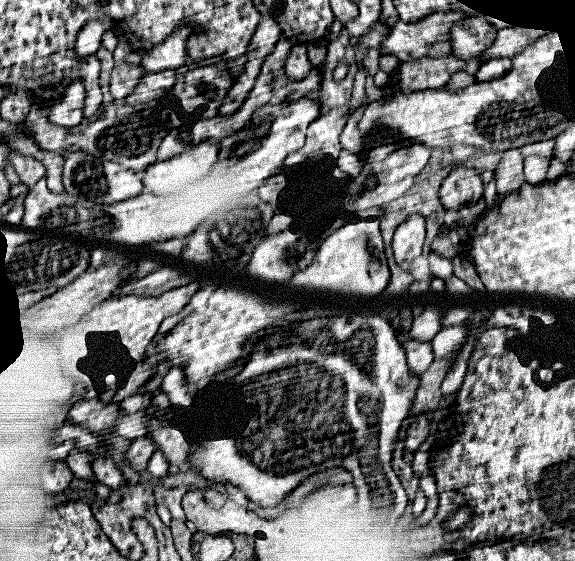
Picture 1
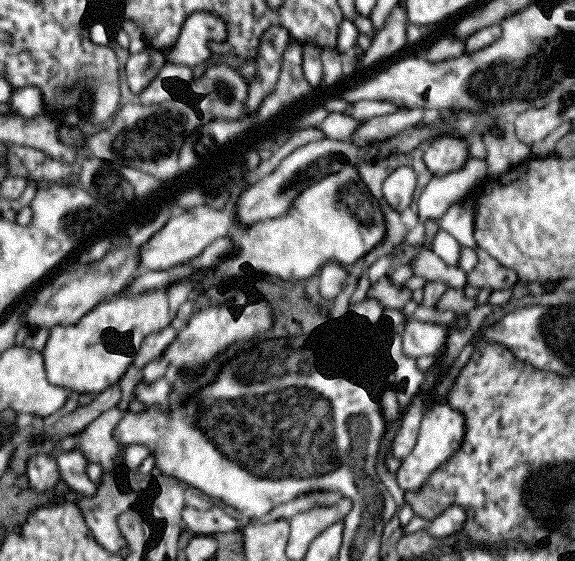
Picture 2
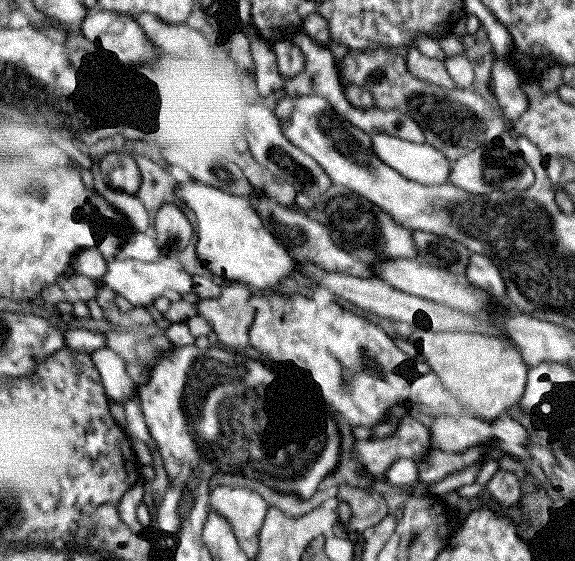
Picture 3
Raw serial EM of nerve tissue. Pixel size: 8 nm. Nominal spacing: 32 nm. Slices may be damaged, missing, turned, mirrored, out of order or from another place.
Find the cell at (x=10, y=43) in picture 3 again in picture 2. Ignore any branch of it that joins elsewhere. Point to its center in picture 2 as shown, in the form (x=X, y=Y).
(x=543, y=50)

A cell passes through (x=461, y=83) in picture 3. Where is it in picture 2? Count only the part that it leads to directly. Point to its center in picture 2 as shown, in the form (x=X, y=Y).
(x=143, y=69)

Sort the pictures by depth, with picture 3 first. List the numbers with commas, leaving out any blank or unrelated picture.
3, 1, 2

